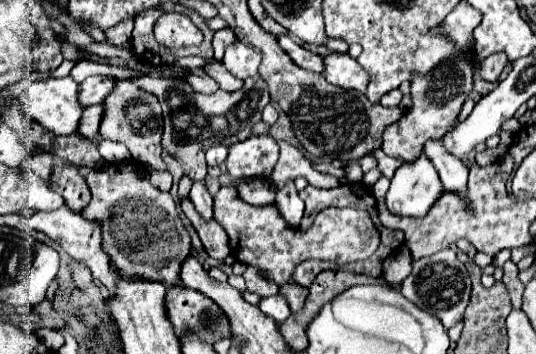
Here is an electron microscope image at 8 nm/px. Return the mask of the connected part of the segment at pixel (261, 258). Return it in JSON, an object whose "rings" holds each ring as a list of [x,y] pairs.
{"rings":[[[224,186],[214,196],[214,220],[226,230],[230,238],[232,256],[238,262],[260,268],[278,286],[280,282],[290,282],[292,270],[298,262],[320,258],[336,264],[348,264],[370,258],[380,244],[380,234],[374,222],[368,218],[366,210],[326,208],[318,212],[314,226],[302,234],[286,226],[274,204],[252,206],[238,196],[238,190],[234,186]]]}

